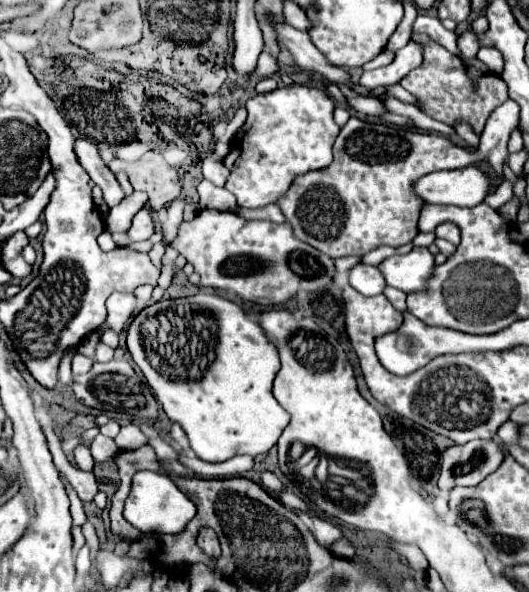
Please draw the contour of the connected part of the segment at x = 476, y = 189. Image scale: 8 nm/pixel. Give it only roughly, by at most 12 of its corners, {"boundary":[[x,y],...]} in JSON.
{"boundary":[[477,167],[437,171],[415,183],[435,205],[475,207],[491,177]]}

